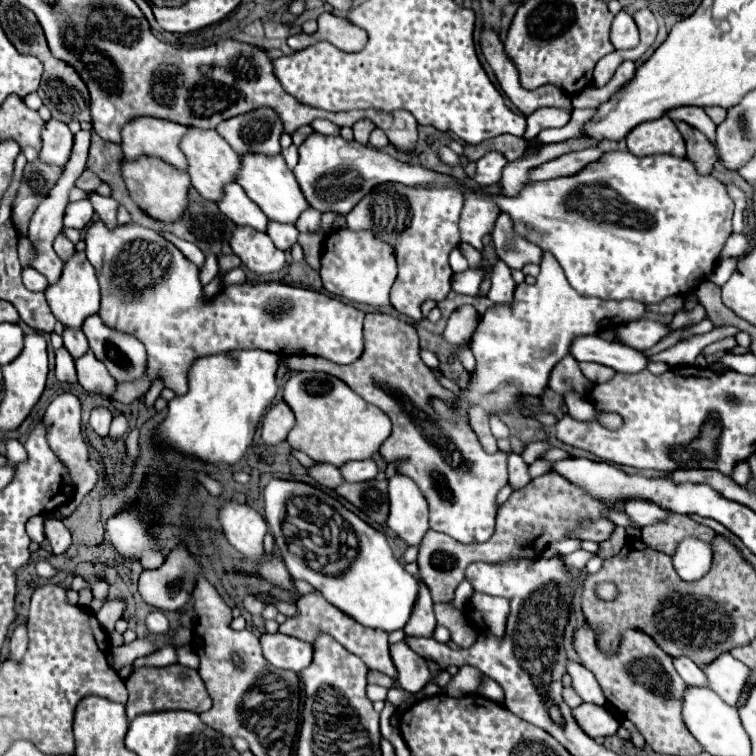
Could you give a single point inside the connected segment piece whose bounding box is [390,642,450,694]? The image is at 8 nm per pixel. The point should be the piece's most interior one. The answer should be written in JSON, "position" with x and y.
{"position":[413,674]}

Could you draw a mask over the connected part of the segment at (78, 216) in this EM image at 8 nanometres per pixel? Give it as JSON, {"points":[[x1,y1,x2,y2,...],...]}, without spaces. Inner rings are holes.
{"points":[[90,200,70,202,70,204,66,206,66,214,64,214,64,226,66,226,66,228,84,230,86,226,90,226,92,218,94,218,94,208,92,208]]}

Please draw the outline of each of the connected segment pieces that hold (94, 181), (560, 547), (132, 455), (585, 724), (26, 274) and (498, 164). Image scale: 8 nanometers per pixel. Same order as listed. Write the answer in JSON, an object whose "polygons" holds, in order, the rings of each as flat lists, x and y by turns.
{"polygons":[[[84,170,82,174,80,174,80,178,76,180,76,188,82,188,84,192,94,192,96,188,100,186,100,178,92,172,92,170]],[[558,540,554,542,552,546,548,546,544,552,542,552,542,558,554,558,554,556,562,556,562,554,570,554,574,550,580,548,580,542,578,540]],[[132,430,126,438,126,452,128,452,128,458,130,462,134,462,138,458,138,452,140,452,140,446,138,446,138,430]],[[582,704,572,710,572,716,590,738,614,736,616,730,620,728,620,722,612,714,608,714,608,710,604,706]],[[31,267,23,269,22,281,24,286,26,286,28,290,32,290,32,292,42,292,42,290,48,286,46,278]],[[488,152,486,156,482,156,476,162,476,174,474,174,474,182,482,188,494,186,500,180,500,172,504,168,506,158,498,152]]]}

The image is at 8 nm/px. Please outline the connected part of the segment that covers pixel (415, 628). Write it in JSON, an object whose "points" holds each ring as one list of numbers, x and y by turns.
{"points":[[420,584,420,596,416,602,416,608,412,612,412,620,406,626,408,634,416,634,416,636,432,636,434,628,436,628,436,618,434,618,434,610,432,610,432,598,428,596,428,588,424,588,424,584]]}

